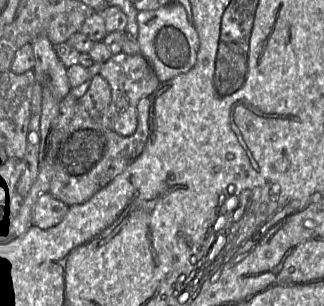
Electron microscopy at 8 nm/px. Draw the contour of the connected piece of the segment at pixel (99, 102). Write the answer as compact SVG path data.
M94 75L86 92L77 99L76 109L68 127L62 130L52 129L47 136L47 156L51 157L51 183L49 193L67 206L84 203L95 193L121 174L143 151L149 135L149 97L139 99L137 112L137 126L132 135L122 136L108 129L102 124L102 117L109 111L111 102L111 88L100 75Z

